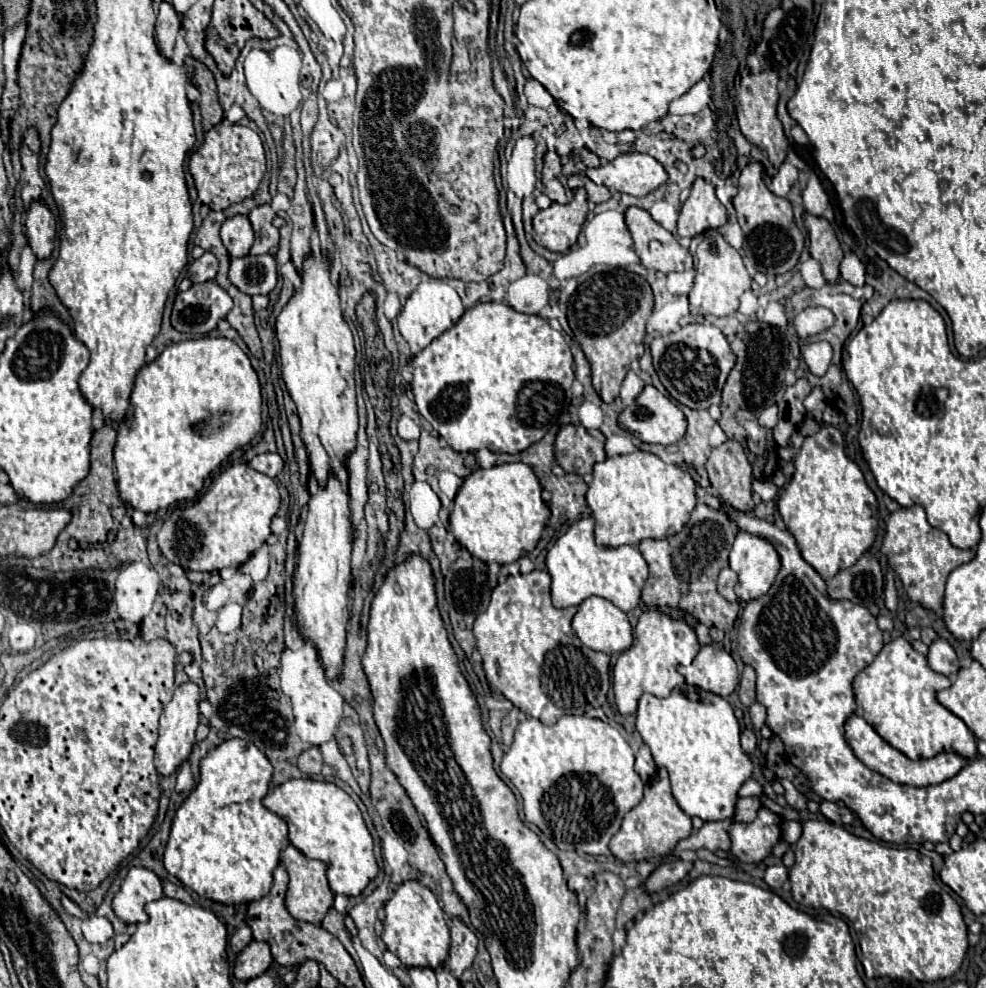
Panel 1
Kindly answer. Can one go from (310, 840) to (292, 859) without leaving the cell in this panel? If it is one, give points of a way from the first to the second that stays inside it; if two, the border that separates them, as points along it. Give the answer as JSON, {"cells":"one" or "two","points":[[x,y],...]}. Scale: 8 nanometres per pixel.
{"cells":"two","points":[[290,844],[301,851],[305,857],[322,861],[327,866],[326,876],[329,887],[334,894]]}

